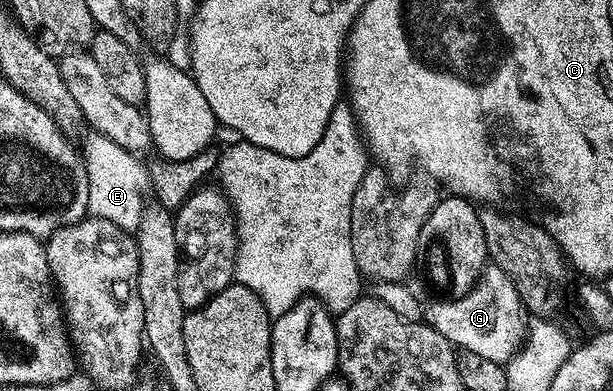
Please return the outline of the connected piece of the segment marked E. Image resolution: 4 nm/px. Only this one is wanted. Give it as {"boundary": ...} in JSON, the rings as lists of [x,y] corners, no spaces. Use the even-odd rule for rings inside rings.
{"boundary":[[[94,130],[81,143],[83,161],[87,164],[89,178],[88,213],[96,220],[113,222],[123,232],[138,233],[145,215],[143,195],[149,192],[148,169],[142,164],[140,157],[134,152],[126,152],[113,138],[105,138],[105,134]]]}

